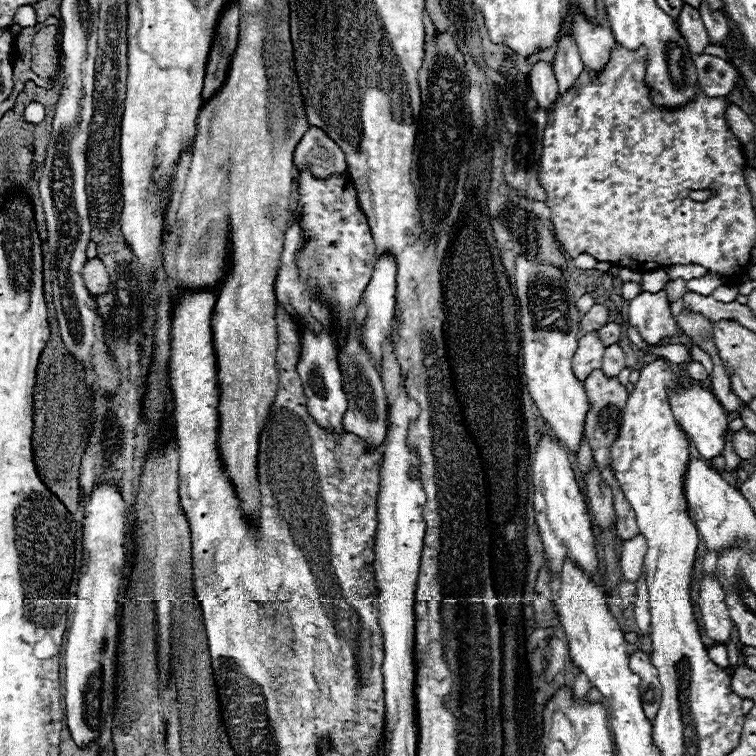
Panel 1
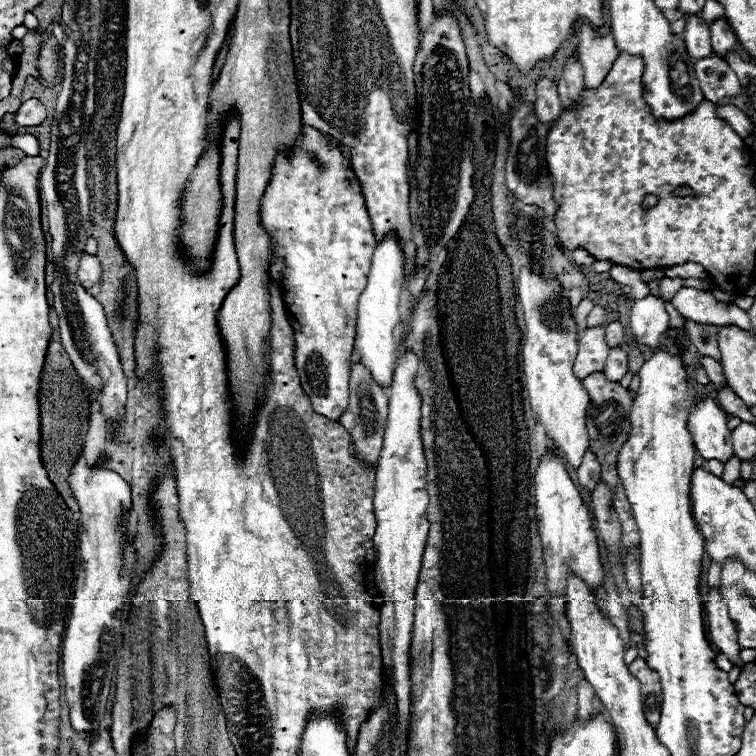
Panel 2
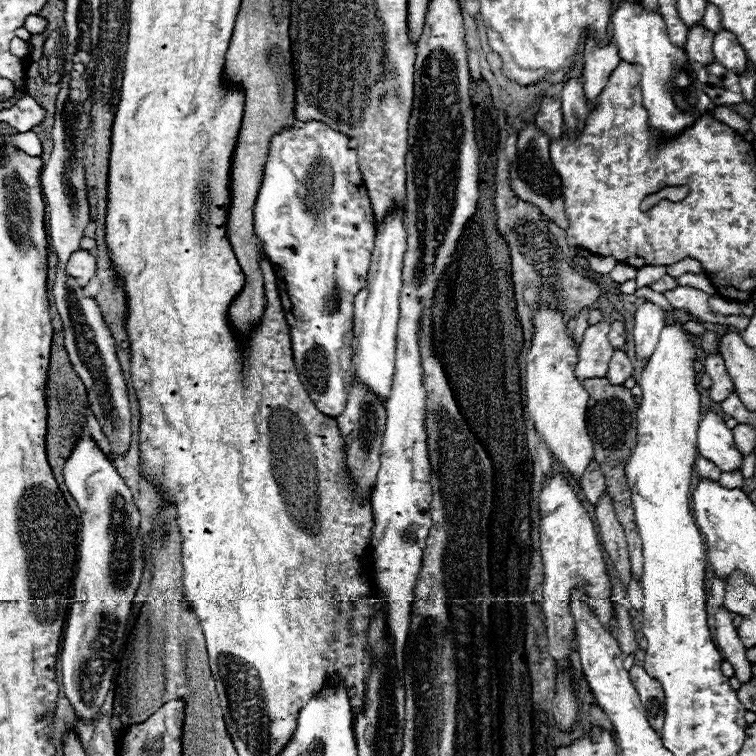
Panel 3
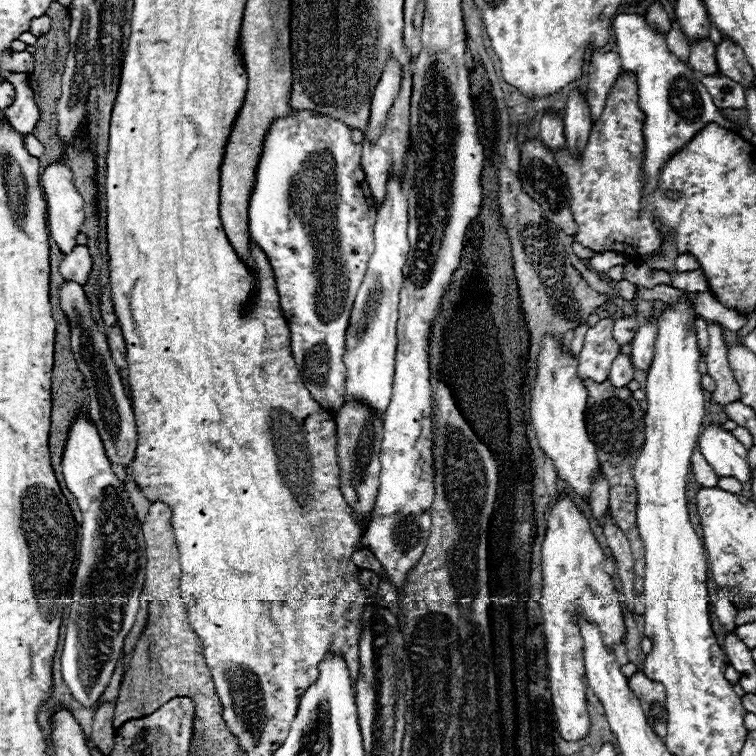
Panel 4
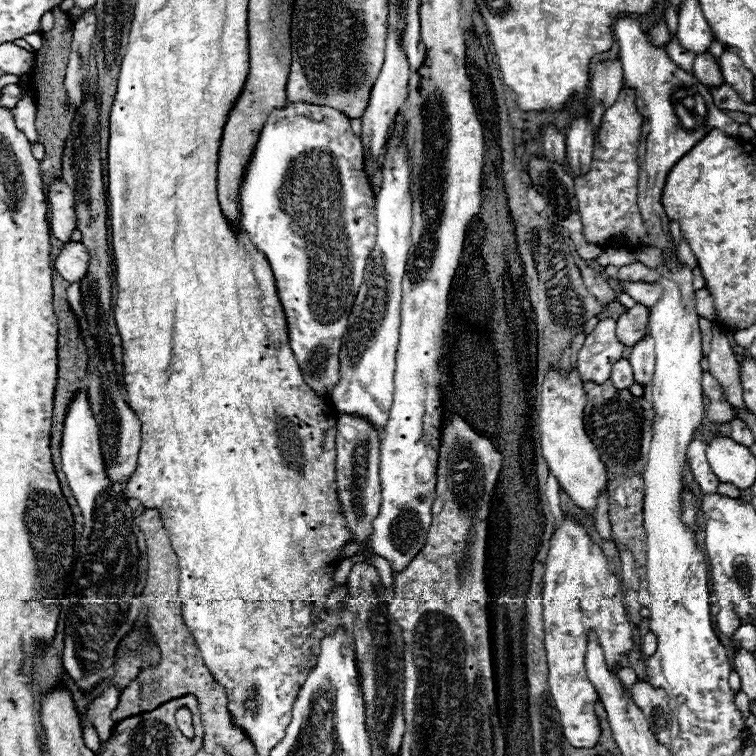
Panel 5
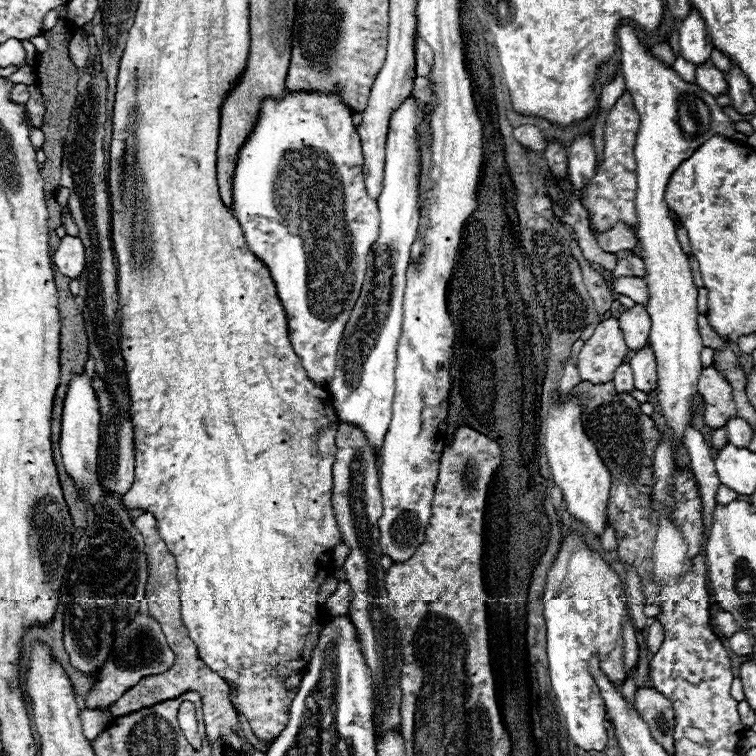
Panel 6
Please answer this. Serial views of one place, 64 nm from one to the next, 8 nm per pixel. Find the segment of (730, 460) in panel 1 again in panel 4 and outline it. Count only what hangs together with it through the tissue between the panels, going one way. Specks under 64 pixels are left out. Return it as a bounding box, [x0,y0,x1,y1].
[718,476,742,492]

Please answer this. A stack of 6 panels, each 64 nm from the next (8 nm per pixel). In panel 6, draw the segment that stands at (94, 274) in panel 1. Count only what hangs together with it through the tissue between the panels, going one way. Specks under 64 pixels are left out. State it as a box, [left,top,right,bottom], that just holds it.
[54,236,86,280]

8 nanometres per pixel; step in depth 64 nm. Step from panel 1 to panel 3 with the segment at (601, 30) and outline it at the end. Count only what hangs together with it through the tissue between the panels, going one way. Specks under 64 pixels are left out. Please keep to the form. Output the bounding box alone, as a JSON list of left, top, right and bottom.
[582,36,620,104]

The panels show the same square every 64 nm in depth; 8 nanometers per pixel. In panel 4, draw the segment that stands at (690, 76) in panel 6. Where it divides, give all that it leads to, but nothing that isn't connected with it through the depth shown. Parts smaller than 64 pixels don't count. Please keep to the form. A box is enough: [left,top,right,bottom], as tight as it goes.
[666,18,690,60]

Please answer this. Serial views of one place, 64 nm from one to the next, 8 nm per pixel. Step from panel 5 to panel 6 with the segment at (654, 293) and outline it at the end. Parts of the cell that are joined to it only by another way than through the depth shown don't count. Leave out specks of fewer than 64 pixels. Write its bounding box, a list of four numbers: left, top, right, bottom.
[614,278,648,304]

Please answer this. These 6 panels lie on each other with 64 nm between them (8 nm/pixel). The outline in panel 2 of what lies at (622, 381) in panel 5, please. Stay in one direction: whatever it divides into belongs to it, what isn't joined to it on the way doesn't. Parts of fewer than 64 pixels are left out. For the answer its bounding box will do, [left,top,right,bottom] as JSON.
[604,346,628,382]

